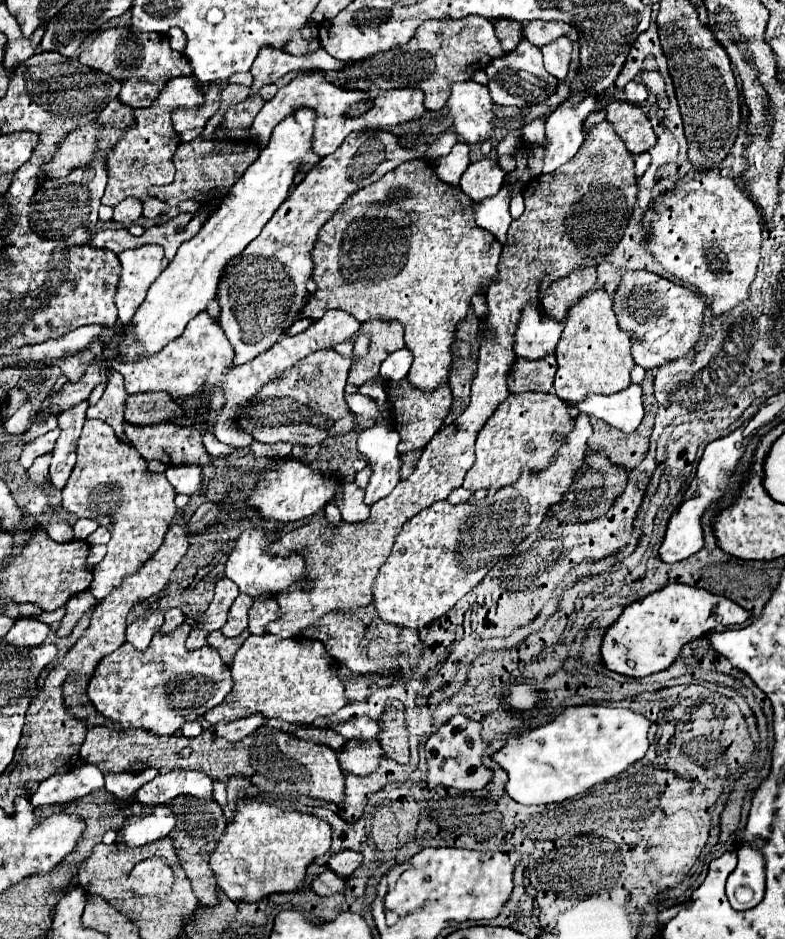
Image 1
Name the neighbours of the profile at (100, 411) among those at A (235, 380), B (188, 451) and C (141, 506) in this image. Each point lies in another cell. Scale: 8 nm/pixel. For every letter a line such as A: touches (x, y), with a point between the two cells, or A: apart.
A: touches (123, 381)
B: touches (126, 434)
C: touches (111, 428)

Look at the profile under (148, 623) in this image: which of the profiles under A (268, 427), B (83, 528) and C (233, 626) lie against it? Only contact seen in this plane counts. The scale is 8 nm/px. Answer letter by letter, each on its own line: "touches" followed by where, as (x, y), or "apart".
A: apart
B: apart
C: apart

